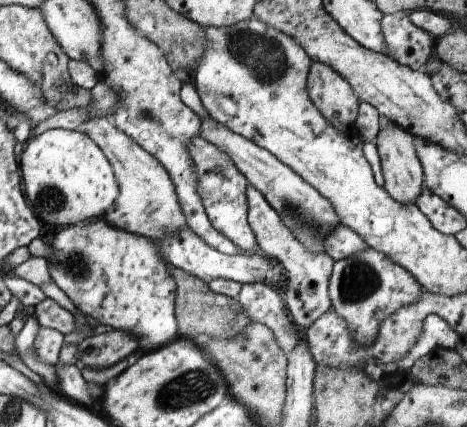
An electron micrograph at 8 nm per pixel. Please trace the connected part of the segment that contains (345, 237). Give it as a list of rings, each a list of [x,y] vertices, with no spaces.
[[[337,224],[335,229],[324,239],[324,251],[327,252],[334,261],[351,257],[355,252],[367,247],[364,239],[357,235],[345,224]]]

